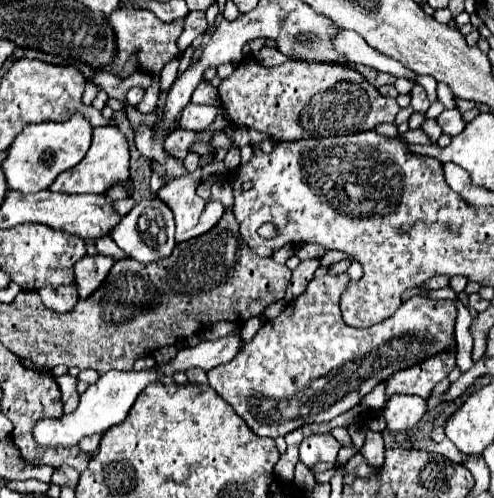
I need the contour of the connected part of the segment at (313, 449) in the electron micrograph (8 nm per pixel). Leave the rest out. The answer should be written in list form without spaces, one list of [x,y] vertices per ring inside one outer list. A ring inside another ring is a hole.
[[[314,434],[304,438],[300,444],[300,462],[304,462],[308,468],[312,468],[318,462],[336,462],[340,450],[340,442],[332,438],[330,434]]]

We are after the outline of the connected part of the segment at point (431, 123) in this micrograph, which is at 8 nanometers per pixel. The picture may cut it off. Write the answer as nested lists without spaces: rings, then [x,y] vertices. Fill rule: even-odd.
[[[426,120],[426,122],[422,124],[422,130],[426,132],[432,143],[438,142],[438,138],[440,138],[440,134],[442,134],[440,126],[436,124],[436,120]]]

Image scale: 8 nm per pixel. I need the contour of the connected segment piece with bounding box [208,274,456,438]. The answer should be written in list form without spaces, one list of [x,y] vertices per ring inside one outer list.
[[[334,274],[314,278],[306,290],[292,300],[280,316],[264,322],[250,344],[228,364],[212,368],[208,372],[210,386],[234,408],[234,412],[252,428],[258,436],[286,436],[288,432],[312,424],[330,422],[342,412],[348,412],[382,380],[398,370],[406,368],[406,356],[416,356],[416,362],[436,356],[438,352],[450,352],[456,346],[454,324],[456,324],[456,304],[450,300],[428,300],[414,296],[404,302],[394,316],[386,318],[382,324],[370,328],[352,328],[344,324],[340,316],[340,294],[346,290],[348,274]]]

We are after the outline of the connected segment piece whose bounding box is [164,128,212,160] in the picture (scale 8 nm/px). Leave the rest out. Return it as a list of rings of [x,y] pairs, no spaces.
[[[176,128],[166,140],[164,140],[164,152],[170,154],[172,158],[176,160],[184,160],[186,154],[188,154],[188,146],[192,142],[204,142],[208,144],[210,140],[210,132],[206,134],[196,134],[196,132],[188,132],[188,130],[182,130],[182,128]]]

